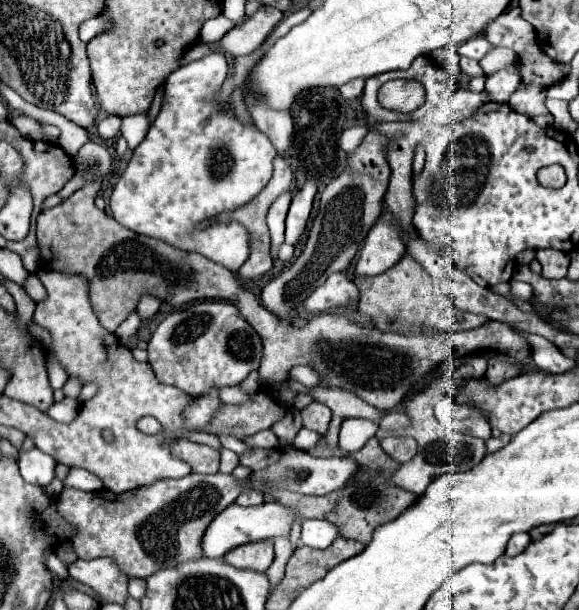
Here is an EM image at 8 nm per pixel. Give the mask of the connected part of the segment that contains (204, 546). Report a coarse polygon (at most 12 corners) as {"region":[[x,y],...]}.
{"region":[[233,502],[201,538],[207,558],[285,536],[295,514],[279,502]]}

